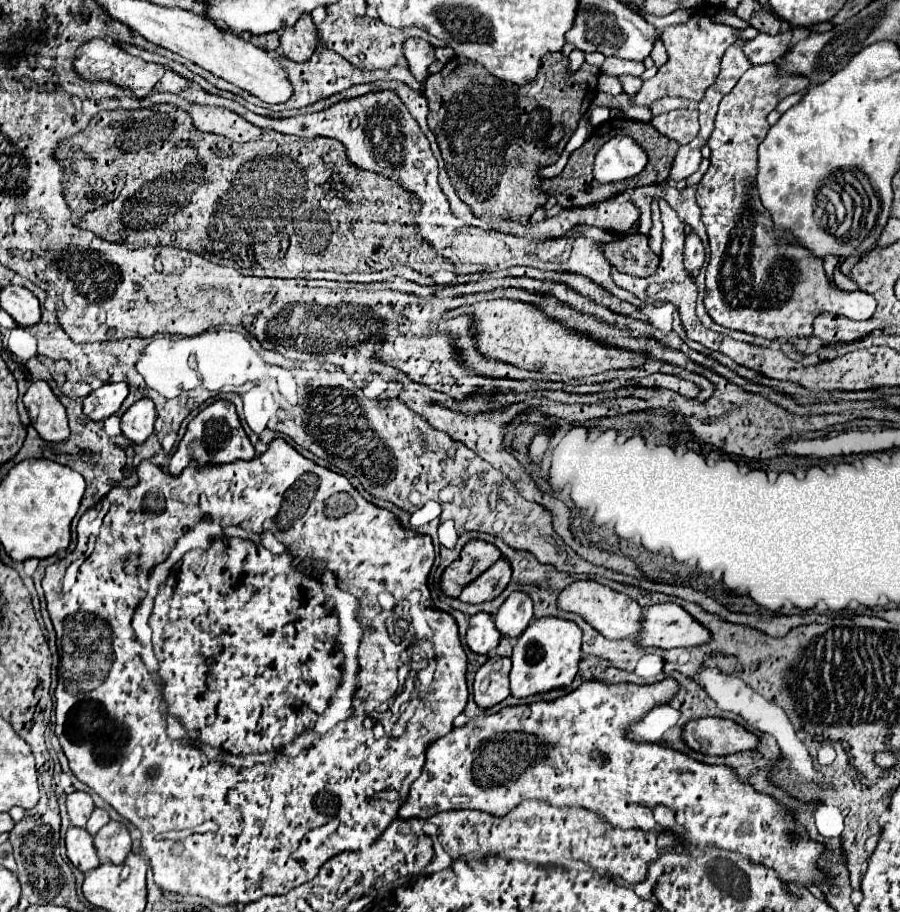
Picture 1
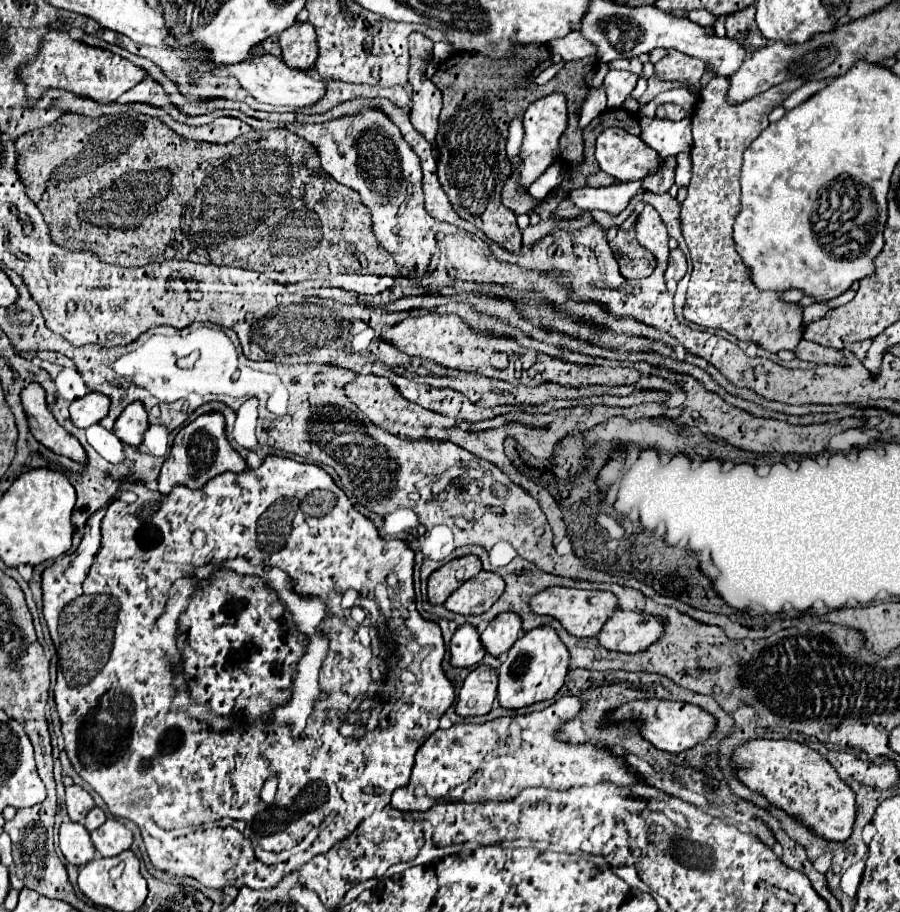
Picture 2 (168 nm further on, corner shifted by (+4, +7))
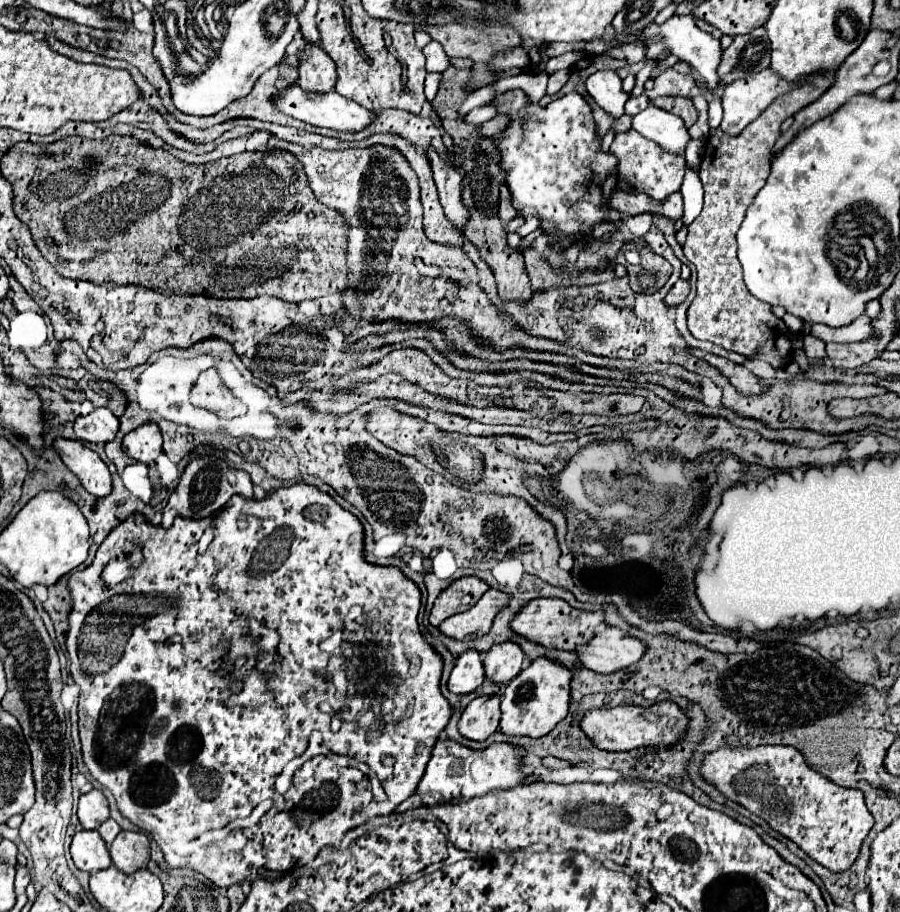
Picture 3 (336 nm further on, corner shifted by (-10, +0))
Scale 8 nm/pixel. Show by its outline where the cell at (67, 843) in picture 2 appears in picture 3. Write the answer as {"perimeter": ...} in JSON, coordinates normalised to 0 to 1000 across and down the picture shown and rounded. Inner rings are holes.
{"perimeter":[[[87,911],[78,927],[78,938],[89,955],[109,957],[124,948],[120,927],[113,922],[109,911]]]}

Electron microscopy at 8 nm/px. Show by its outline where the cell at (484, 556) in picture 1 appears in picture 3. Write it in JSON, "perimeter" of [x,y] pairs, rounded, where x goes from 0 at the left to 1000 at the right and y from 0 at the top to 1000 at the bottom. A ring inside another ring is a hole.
{"perimeter":[[[527,630],[502,637],[482,659],[482,666],[478,672],[478,683],[487,688],[500,674],[522,668],[538,652],[540,646],[544,646],[542,639],[538,639],[536,635],[531,635]]]}

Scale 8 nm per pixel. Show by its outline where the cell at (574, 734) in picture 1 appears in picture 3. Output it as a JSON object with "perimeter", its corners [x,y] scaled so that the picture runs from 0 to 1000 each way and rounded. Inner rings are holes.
{"perimeter":[[[487,813],[480,821],[480,830],[473,839],[473,848],[464,859],[462,872],[444,880],[440,889],[449,891],[451,887],[478,883],[478,874],[482,870],[491,872],[493,878],[520,878],[522,874],[533,874],[544,867],[571,865],[578,859],[582,861],[587,856],[587,850],[580,845],[580,841],[582,841],[582,828],[569,815],[547,815],[540,821],[522,821],[507,813]]]}

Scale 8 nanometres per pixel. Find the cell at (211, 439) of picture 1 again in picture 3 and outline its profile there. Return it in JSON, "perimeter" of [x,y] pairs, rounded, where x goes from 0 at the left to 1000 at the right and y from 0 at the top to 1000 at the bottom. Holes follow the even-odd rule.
{"perimeter":[[[240,499],[220,501],[220,503],[216,503],[216,505],[211,505],[207,510],[207,514],[204,514],[204,519],[202,519],[196,536],[189,541],[187,554],[182,556],[180,576],[182,578],[189,578],[196,565],[216,567],[216,569],[233,567],[240,560],[244,560],[260,541],[267,541],[271,545],[280,545],[278,519],[267,516],[267,514],[258,514],[247,501],[240,501]]]}

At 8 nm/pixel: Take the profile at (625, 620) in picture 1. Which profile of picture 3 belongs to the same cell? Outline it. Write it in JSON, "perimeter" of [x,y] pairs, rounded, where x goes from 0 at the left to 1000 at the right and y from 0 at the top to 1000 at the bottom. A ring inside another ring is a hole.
{"perimeter":[[[596,657],[589,659],[587,663],[580,666],[580,670],[571,677],[569,690],[576,696],[582,696],[589,703],[602,705],[607,709],[618,709],[618,712],[631,712],[631,714],[642,714],[660,694],[664,688],[671,683],[673,672],[671,670],[647,670],[633,666],[627,657]]]}

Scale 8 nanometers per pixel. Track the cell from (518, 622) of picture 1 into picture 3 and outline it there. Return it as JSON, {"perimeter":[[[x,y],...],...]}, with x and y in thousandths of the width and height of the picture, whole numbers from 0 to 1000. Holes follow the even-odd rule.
{"perimeter":[[[560,703],[538,714],[536,727],[542,745],[547,745],[549,749],[564,749],[580,736],[582,714],[571,703]]]}

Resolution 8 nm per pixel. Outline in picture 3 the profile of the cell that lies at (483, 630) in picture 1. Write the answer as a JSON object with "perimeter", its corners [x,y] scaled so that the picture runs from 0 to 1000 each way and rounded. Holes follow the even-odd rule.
{"perimeter":[[[520,712],[509,720],[507,731],[502,734],[502,740],[498,745],[498,755],[509,762],[524,760],[524,758],[529,758],[531,751],[538,749],[538,745],[540,745],[540,740],[536,734],[533,714]]]}

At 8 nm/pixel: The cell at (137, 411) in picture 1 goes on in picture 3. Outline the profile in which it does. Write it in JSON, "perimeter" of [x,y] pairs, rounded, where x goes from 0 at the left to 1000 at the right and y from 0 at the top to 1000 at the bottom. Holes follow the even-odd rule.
{"perimeter":[[[158,464],[149,473],[138,477],[136,492],[156,508],[171,508],[173,501],[180,497],[180,475],[173,464]]]}

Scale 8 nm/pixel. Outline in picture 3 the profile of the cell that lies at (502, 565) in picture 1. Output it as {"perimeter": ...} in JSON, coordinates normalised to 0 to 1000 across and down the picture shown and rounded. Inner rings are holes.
{"perimeter":[[[542,646],[533,659],[516,672],[507,672],[489,683],[489,692],[504,698],[518,701],[524,696],[540,696],[549,683],[549,677],[567,663],[569,655],[553,646]]]}

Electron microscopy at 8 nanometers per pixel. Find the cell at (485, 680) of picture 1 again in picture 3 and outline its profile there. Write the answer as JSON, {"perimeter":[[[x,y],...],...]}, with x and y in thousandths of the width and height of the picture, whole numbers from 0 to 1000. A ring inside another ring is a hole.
{"perimeter":[[[533,762],[527,769],[522,769],[520,775],[516,777],[509,799],[518,810],[538,813],[553,799],[556,786],[558,786],[556,764]]]}

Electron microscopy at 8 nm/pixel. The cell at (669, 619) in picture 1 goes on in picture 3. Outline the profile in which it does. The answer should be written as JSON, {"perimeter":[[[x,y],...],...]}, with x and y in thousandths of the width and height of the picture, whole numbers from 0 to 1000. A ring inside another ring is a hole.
{"perimeter":[[[667,688],[662,698],[644,714],[649,731],[662,738],[682,738],[709,727],[718,716],[716,703],[700,698],[687,688]]]}

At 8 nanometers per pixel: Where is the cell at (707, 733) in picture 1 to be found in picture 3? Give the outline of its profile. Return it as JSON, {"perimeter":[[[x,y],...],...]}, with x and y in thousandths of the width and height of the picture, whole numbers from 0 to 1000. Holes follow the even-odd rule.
{"perimeter":[[[731,769],[722,775],[689,773],[678,777],[658,777],[649,784],[644,797],[660,813],[662,819],[673,823],[702,823],[709,819],[744,819],[758,813],[767,786],[749,769]]]}

